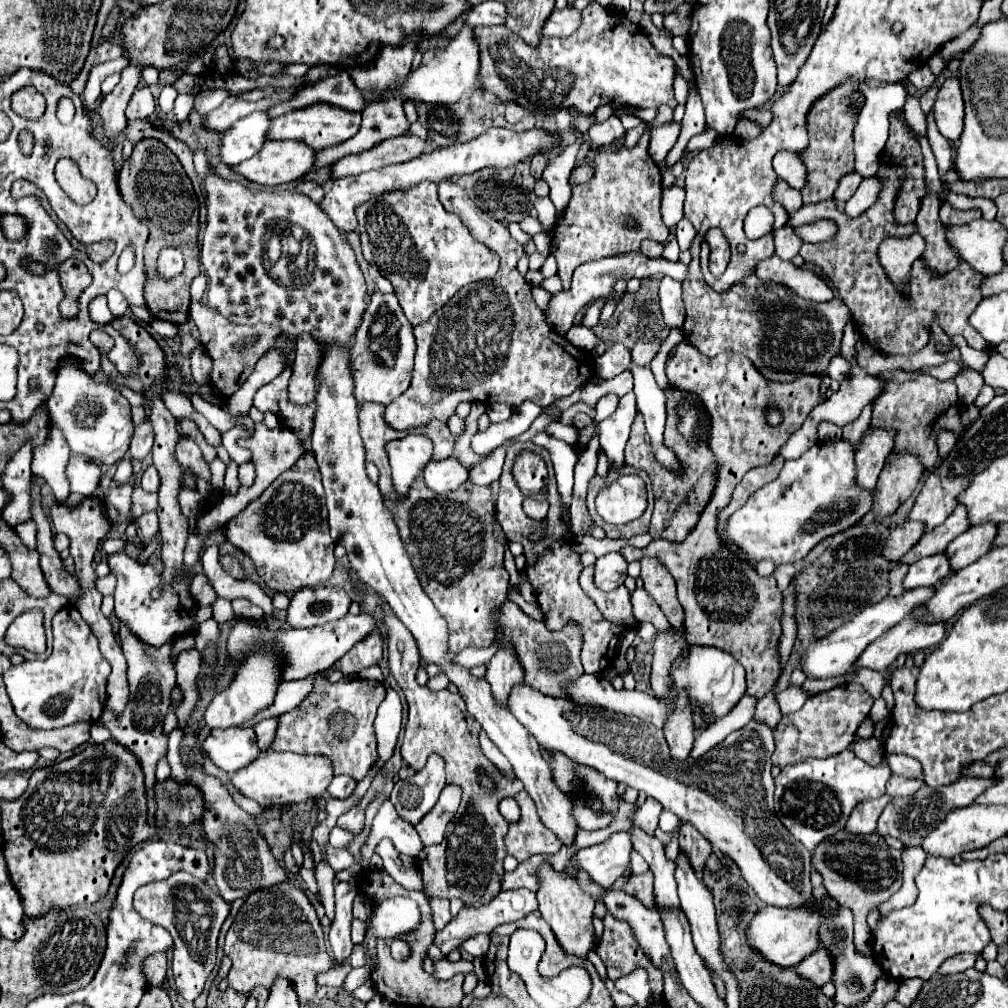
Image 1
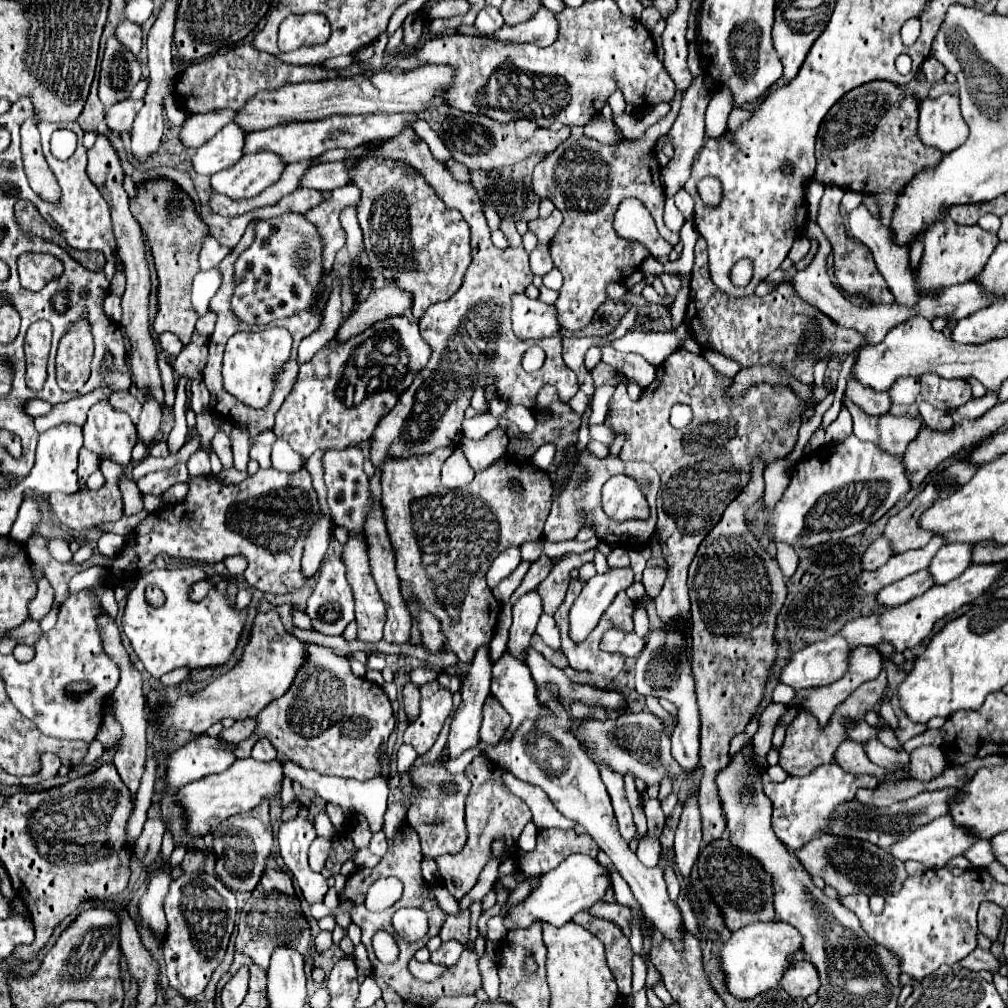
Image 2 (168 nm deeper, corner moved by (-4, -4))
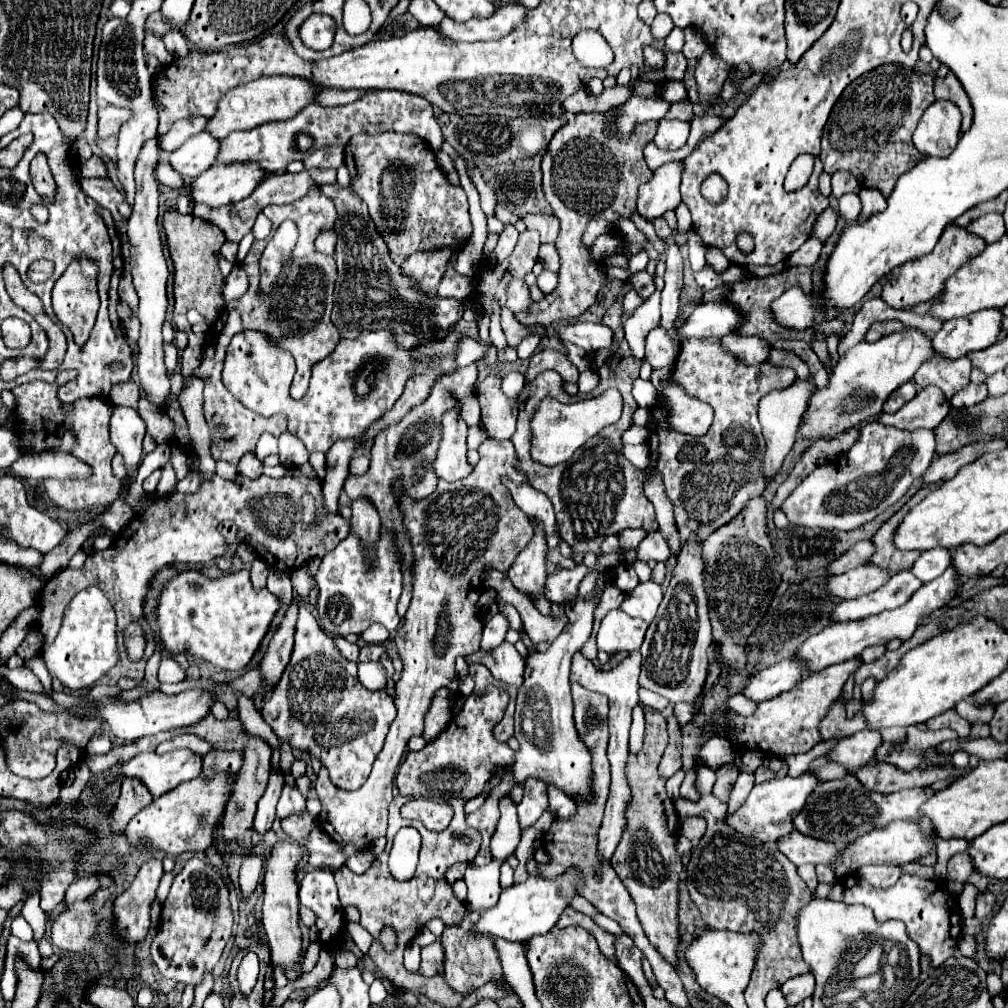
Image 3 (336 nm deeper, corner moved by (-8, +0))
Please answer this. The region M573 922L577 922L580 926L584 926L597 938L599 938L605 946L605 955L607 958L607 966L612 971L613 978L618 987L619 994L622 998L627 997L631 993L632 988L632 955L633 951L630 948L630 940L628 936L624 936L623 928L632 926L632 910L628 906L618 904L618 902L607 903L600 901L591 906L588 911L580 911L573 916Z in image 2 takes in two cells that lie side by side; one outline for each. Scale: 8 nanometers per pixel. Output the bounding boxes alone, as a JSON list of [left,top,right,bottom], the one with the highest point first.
[[587,901,632,929],[572,911,633,998]]

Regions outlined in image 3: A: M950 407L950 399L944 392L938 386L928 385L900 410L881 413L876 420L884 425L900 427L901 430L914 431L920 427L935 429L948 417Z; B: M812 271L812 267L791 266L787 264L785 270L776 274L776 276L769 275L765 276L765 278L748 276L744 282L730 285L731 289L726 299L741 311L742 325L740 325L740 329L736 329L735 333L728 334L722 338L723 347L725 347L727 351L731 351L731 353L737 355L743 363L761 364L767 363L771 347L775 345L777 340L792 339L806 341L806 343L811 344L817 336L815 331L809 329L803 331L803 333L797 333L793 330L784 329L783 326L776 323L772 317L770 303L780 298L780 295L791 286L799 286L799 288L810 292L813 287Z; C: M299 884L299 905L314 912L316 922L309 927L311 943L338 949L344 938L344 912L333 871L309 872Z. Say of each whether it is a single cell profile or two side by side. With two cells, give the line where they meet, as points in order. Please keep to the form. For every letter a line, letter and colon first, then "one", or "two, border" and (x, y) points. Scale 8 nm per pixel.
A: one
B: two, border (735, 333), (757, 335), (771, 346)
C: one

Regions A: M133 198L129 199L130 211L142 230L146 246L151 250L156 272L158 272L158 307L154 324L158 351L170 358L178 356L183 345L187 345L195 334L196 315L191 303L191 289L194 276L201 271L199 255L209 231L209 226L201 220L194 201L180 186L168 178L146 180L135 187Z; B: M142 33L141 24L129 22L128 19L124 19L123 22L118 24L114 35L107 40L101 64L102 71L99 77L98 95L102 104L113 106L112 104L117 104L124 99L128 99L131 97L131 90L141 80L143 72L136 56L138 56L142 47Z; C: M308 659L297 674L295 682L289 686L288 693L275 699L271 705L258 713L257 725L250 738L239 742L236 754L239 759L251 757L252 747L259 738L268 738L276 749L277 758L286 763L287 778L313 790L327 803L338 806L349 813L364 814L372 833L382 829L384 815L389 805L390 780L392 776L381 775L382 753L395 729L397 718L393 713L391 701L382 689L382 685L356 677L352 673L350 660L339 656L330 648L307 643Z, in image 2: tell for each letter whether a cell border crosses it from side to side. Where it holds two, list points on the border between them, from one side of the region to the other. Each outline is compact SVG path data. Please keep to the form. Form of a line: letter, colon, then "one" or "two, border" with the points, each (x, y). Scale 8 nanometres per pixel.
A: two, border (155, 336), (161, 331), (171, 331), (183, 344)
B: two, border (113, 36), (124, 46), (135, 57)
C: two, border (285, 761), (290, 759), (301, 767), (326, 775), (359, 780), (380, 775)

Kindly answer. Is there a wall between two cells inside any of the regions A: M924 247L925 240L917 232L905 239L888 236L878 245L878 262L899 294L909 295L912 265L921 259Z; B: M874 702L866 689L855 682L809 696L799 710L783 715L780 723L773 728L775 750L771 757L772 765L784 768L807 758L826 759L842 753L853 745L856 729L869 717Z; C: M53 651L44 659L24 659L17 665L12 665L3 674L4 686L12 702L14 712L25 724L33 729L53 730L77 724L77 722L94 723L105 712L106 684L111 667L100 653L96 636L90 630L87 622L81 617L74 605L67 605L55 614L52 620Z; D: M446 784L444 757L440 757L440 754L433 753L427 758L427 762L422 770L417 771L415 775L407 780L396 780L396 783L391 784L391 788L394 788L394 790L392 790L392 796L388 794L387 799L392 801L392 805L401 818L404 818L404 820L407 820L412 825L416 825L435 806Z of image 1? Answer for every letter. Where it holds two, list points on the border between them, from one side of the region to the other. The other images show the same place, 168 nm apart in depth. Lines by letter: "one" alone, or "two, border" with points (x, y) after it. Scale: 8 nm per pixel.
A: one
B: one
C: one
D: one

